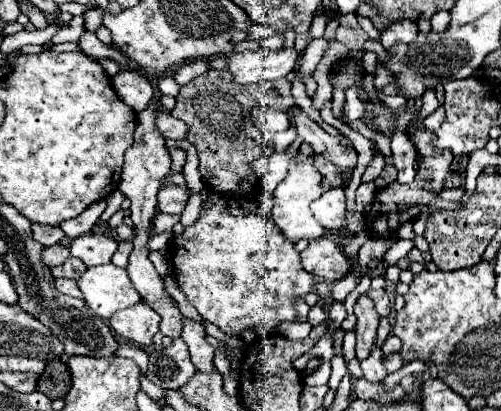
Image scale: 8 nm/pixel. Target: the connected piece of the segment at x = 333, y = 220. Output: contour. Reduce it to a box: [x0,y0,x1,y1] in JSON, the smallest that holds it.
[312,188,346,230]

